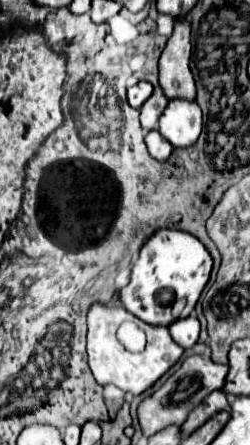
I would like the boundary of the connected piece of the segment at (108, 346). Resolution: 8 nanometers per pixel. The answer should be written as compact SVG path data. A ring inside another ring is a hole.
M92 304L88 310L88 334L86 334L86 350L88 350L88 364L98 384L114 384L130 394L142 394L150 388L170 366L174 366L180 356L182 348L172 340L166 326L152 326L136 316L132 316L122 306L108 306L108 304ZM124 320L136 322L146 332L146 348L142 352L128 352L122 342L116 338L116 330Z

